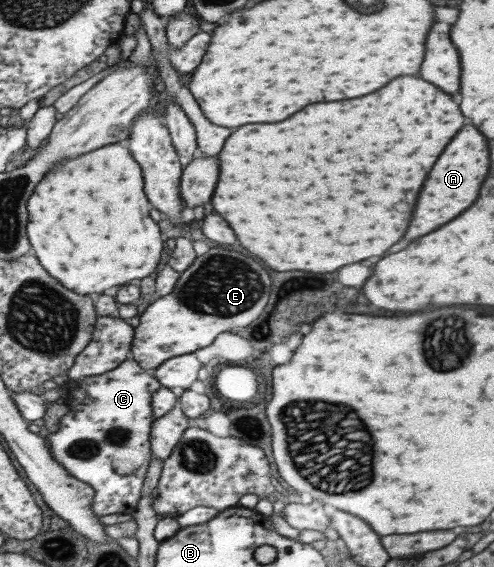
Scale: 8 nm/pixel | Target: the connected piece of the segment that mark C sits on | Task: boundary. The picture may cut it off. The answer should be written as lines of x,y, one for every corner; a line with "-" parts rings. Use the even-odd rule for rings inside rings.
128,356
110,372
68,380
66,387
69,396
62,402
69,412
59,419
57,430
49,434
50,456
67,474
94,490
90,505
95,517
115,513
132,515
151,459
149,433
154,418
149,401
160,388
158,381
-
119,448
133,450
133,462
137,464
134,474
121,475
111,469
111,460

